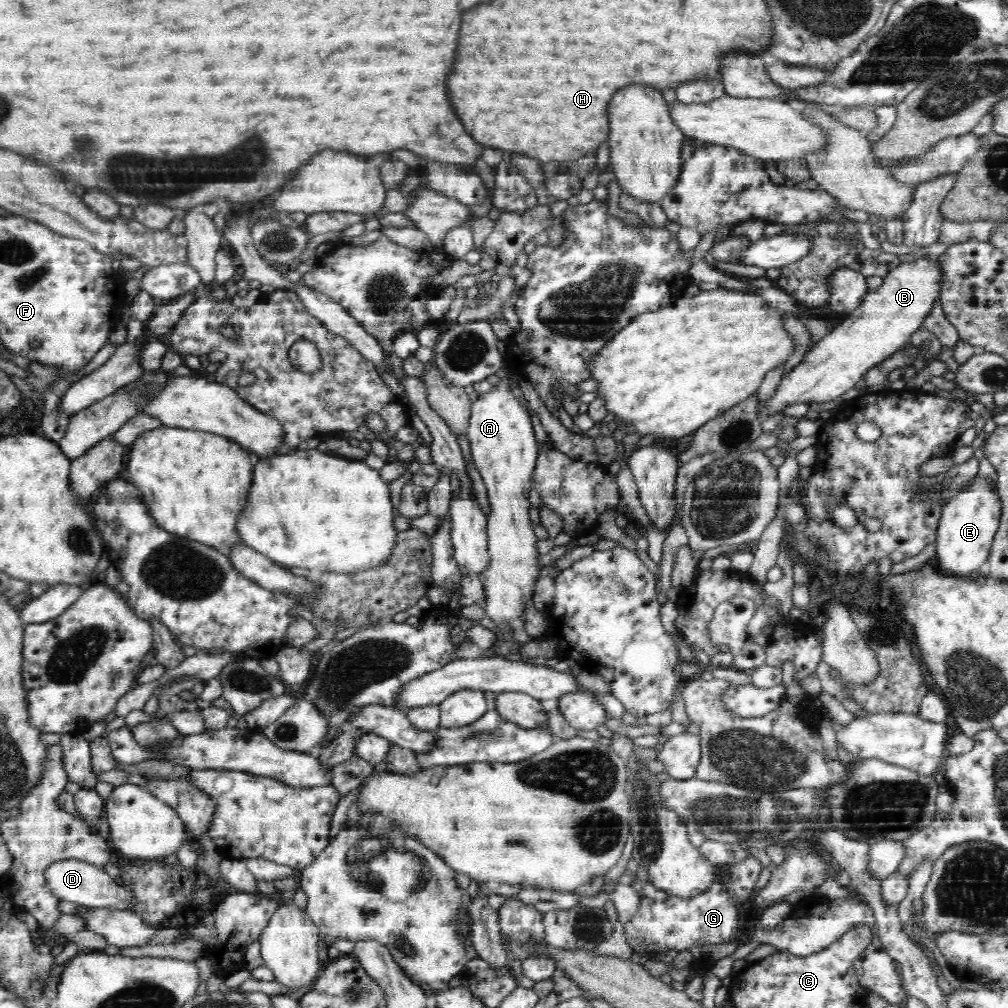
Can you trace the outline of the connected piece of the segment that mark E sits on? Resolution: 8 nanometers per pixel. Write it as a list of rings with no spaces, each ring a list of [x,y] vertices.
[[[972,478],[971,485],[952,497],[944,506],[939,520],[935,546],[940,568],[950,574],[976,574],[986,564],[994,536],[999,527],[1001,502],[996,482],[991,478]]]

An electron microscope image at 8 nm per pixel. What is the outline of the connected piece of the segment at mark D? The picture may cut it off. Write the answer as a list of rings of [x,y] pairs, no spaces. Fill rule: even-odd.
[[[68,858],[52,862],[44,872],[50,891],[61,900],[75,902],[88,908],[115,908],[132,911],[132,892],[124,886],[118,886],[102,868],[83,859]]]

